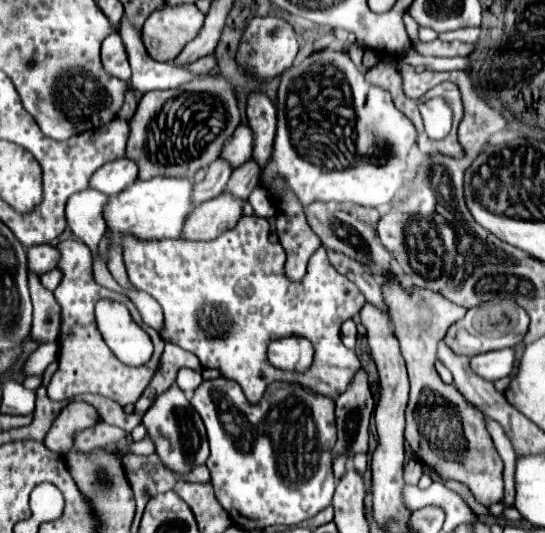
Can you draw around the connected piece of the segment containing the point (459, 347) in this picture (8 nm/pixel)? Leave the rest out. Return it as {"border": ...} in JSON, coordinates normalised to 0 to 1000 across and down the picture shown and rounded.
{"border":[[[917,561],[906,568],[903,565],[881,568],[866,580],[859,580],[859,587],[822,617],[815,644],[837,666],[870,670],[877,662],[892,662],[892,659],[906,659],[906,655],[947,651],[958,640],[965,621],[969,621],[969,591],[961,587],[961,580],[954,580],[954,572],[947,572],[947,565],[939,565],[939,561]]]}

